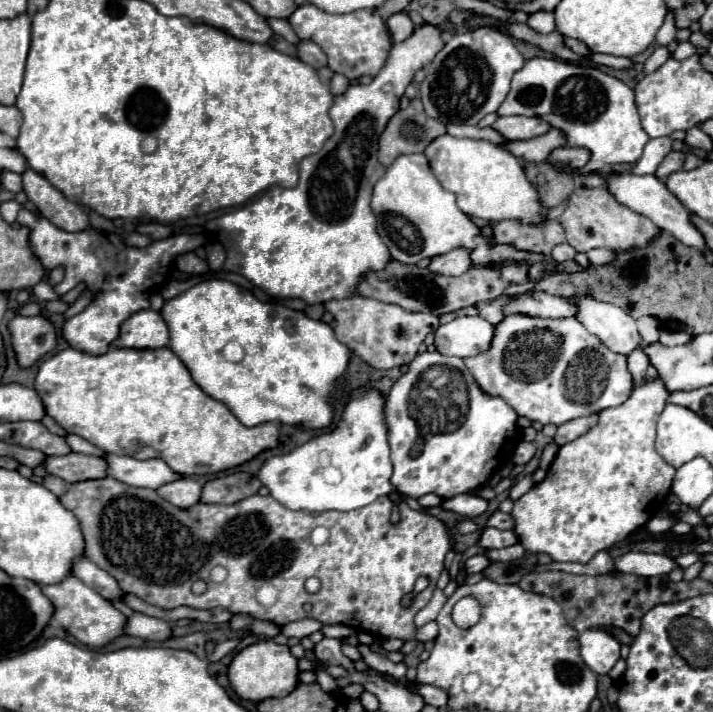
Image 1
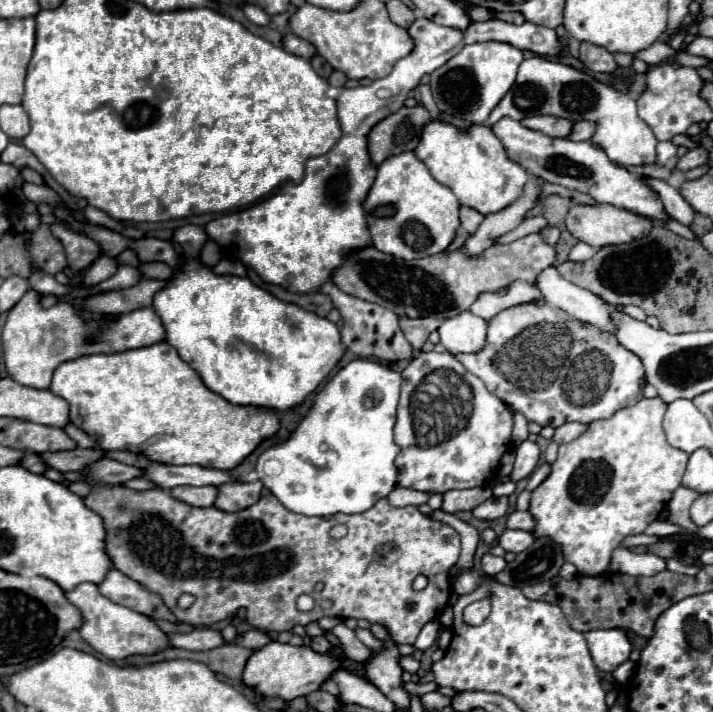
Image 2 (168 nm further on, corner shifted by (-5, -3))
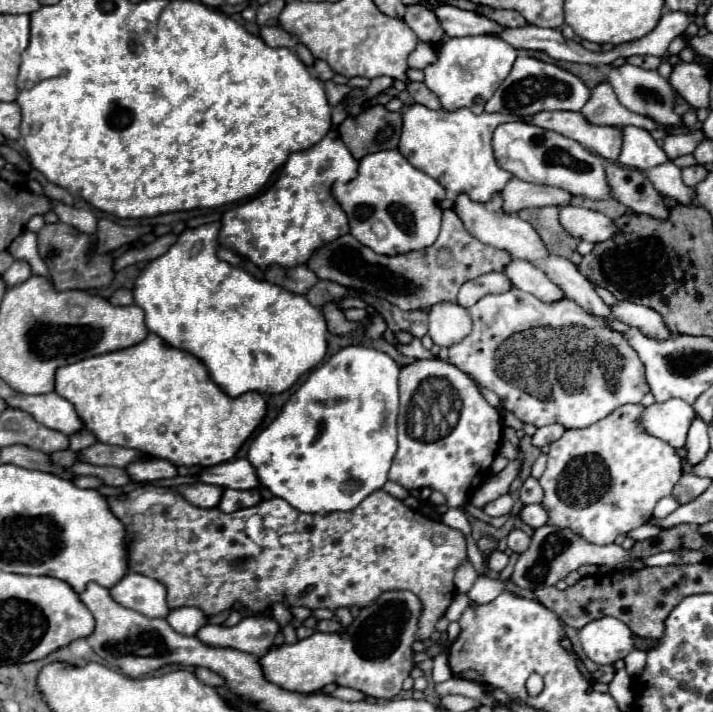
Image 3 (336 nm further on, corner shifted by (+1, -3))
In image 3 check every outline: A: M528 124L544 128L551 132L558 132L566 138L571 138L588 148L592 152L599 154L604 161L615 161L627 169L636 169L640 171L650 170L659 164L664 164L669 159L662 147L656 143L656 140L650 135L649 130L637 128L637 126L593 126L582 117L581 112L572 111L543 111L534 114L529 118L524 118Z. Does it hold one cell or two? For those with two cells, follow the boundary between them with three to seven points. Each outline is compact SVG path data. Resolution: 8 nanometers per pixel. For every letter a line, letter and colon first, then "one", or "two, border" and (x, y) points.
A: two, border (619, 127), (618, 138), (620, 146), (616, 161)

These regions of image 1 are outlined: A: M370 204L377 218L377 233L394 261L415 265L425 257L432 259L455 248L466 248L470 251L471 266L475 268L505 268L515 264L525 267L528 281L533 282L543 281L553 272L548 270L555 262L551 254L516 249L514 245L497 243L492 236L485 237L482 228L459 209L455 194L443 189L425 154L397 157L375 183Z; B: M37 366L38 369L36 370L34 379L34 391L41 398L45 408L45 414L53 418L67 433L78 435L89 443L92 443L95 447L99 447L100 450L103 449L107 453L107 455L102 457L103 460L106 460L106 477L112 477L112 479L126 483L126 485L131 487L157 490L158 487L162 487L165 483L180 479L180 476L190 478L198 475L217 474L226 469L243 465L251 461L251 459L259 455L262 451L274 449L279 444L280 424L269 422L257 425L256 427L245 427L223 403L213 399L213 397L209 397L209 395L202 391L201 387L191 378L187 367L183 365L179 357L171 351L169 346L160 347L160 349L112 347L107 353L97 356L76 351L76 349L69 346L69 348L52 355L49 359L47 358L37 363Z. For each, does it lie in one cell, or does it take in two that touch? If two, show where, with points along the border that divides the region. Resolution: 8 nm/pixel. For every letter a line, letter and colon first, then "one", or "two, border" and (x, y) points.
A: one
B: two, border (107, 454), (109, 452), (123, 453), (140, 459), (159, 457), (180, 475)

